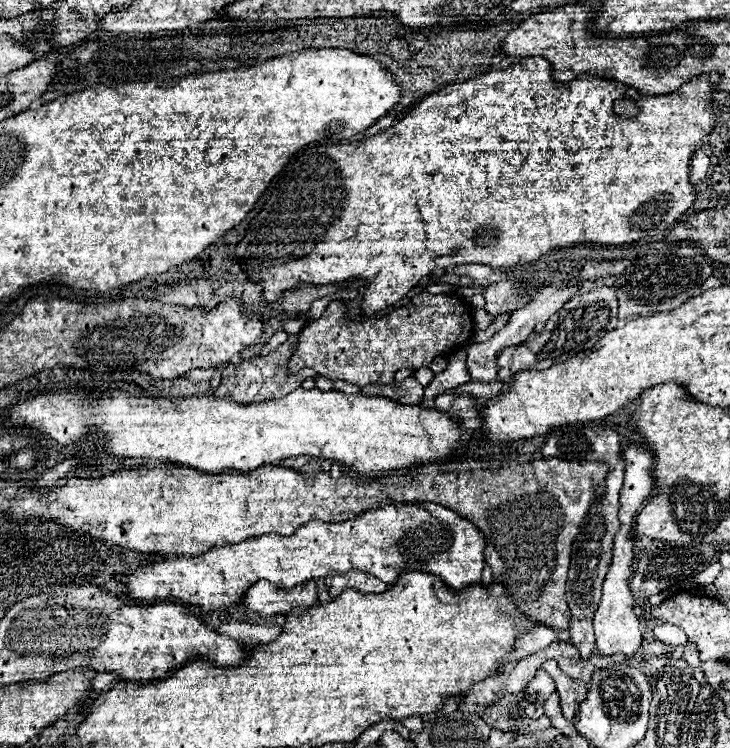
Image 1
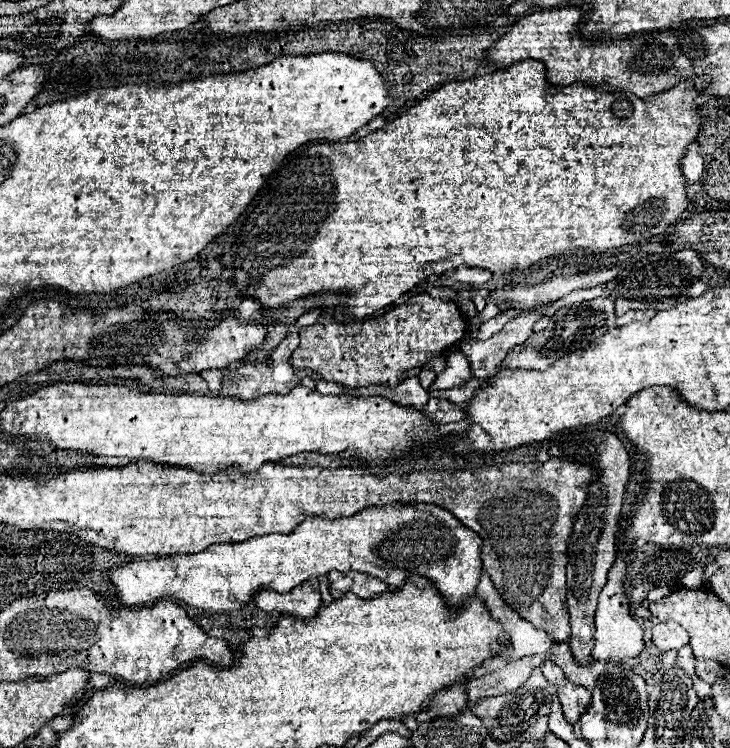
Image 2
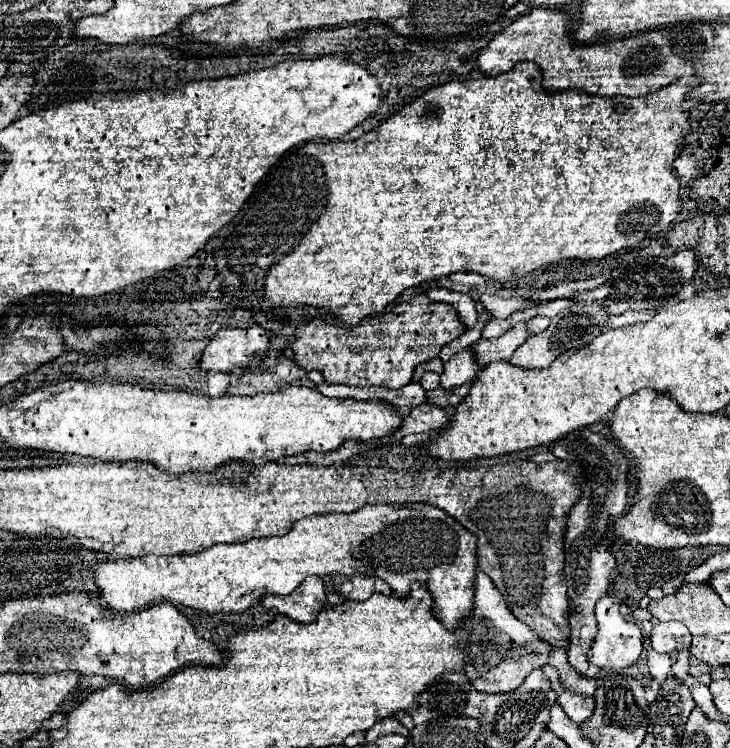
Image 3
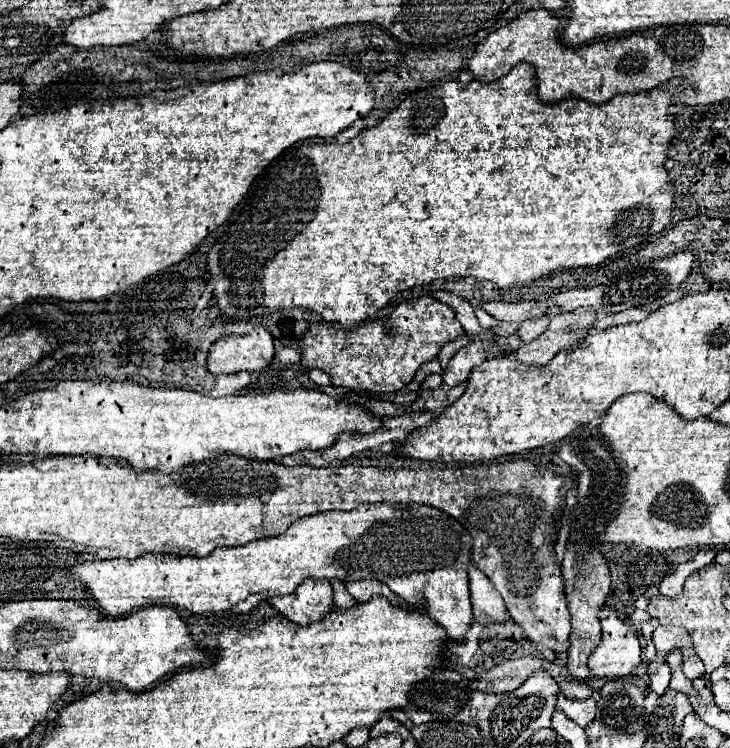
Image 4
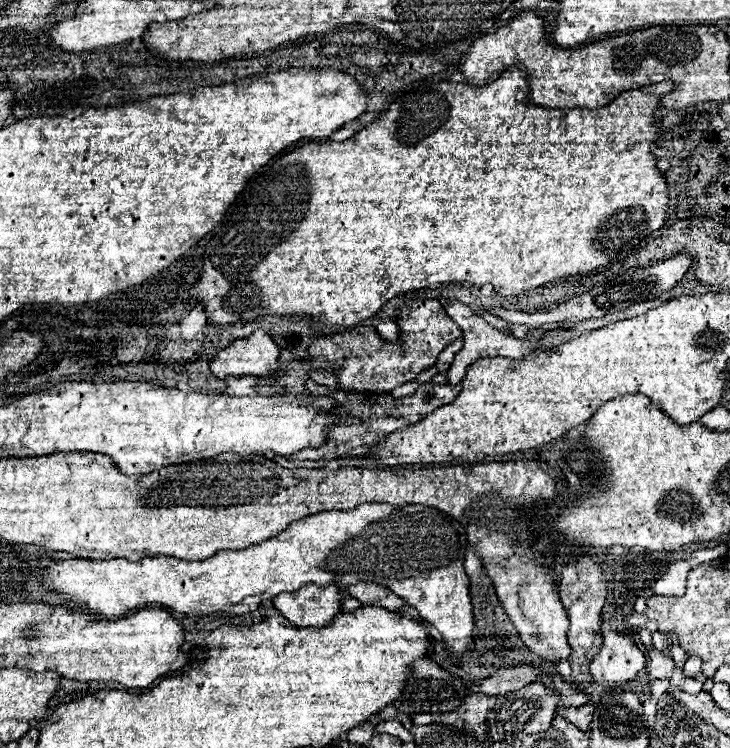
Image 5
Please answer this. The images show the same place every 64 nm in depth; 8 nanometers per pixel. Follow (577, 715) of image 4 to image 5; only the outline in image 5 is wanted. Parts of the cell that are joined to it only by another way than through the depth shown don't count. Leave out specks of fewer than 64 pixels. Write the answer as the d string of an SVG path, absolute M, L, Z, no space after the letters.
M588 702L584 706L580 706L580 708L558 708L556 714L562 716L562 718L566 718L570 724L574 724L576 728L580 728L580 730L586 732L588 726L590 726L590 722L592 722L592 716L594 716L594 704Z

